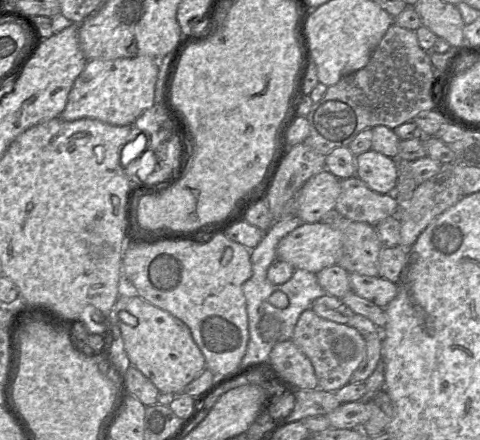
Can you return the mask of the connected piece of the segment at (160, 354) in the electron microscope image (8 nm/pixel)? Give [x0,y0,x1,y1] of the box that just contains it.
[113,295,206,394]

